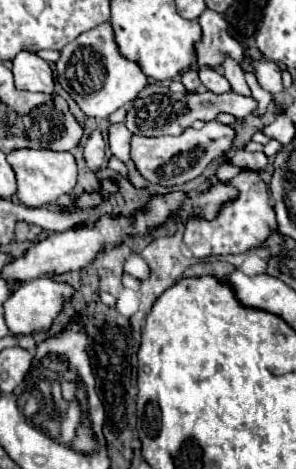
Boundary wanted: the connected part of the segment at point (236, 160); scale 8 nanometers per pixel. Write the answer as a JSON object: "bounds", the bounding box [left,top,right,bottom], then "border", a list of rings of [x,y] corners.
{"bounds":[231,150,269,170],"border":[[[237,150],[231,158],[231,164],[241,166],[241,168],[251,168],[251,170],[263,170],[267,166],[269,158],[263,152],[245,152]]]}

